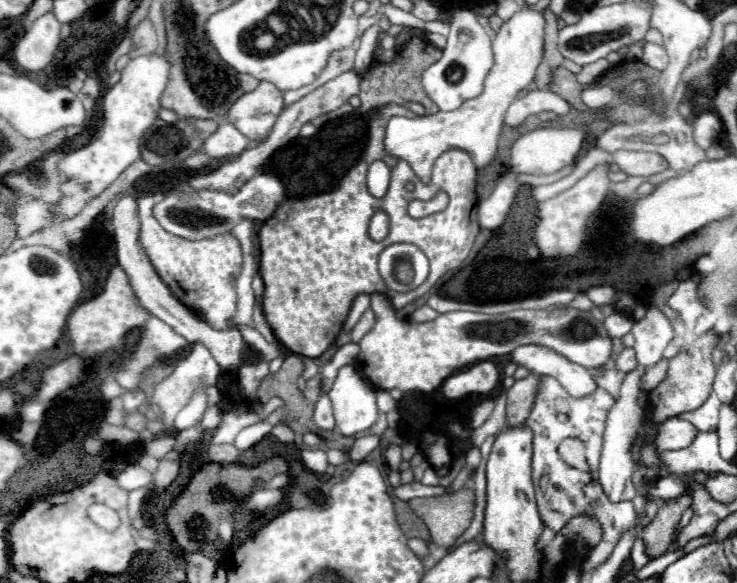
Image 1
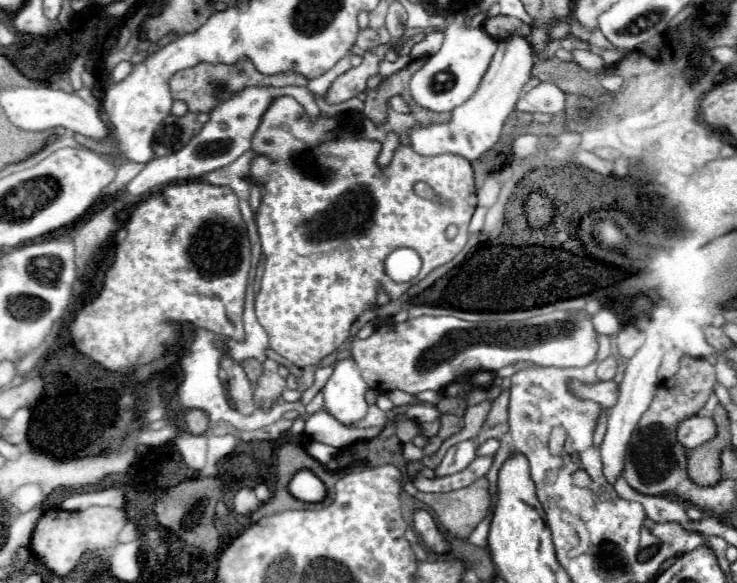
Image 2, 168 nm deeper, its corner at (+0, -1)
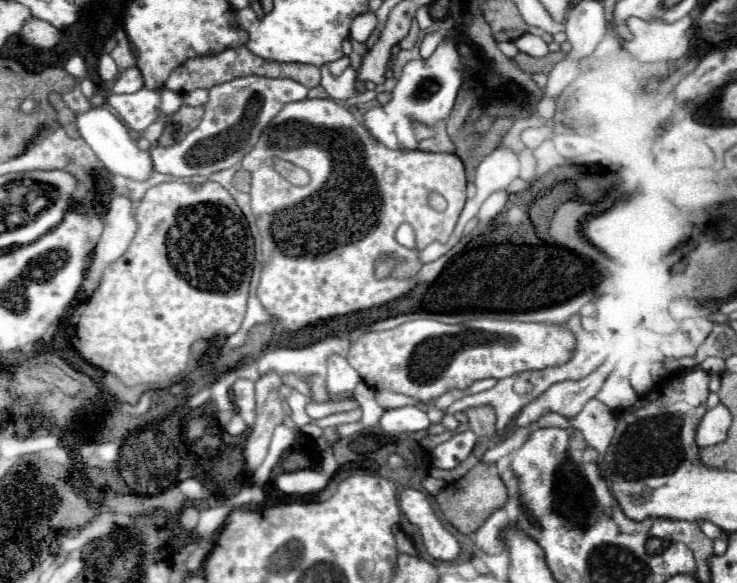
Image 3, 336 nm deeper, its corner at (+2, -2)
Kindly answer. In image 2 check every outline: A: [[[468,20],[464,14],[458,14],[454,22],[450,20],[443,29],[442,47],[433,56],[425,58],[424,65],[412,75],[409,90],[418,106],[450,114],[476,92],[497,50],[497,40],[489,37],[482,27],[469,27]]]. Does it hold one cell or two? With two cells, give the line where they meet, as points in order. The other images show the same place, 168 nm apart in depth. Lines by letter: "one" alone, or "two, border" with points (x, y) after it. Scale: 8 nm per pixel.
A: one

